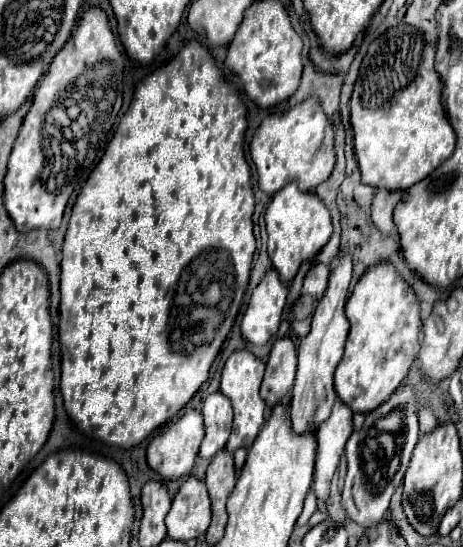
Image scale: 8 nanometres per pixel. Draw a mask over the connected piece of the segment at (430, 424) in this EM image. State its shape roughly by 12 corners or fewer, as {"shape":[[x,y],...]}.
{"shape":[[428,407],[418,411],[420,433],[432,431],[438,425]]}

